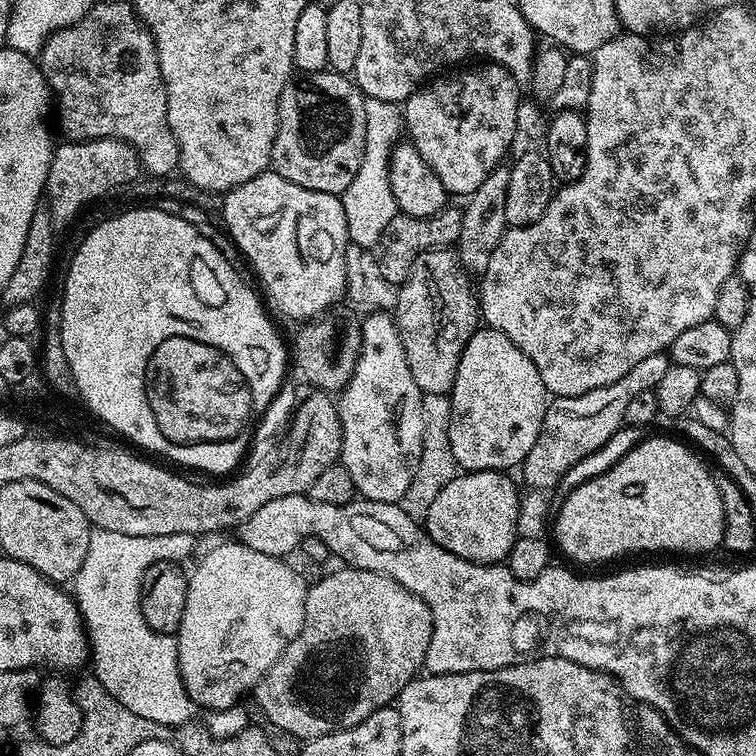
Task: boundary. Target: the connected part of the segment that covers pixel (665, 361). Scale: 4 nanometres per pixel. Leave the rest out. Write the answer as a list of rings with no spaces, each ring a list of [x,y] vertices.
[[[664,352],[650,354],[650,358],[642,358],[642,362],[638,362],[630,374],[622,374],[622,378],[618,378],[618,382],[610,382],[610,386],[598,386],[598,390],[586,390],[586,394],[577,396],[549,399],[538,442],[534,442],[534,450],[526,454],[522,465],[527,487],[539,490],[555,488],[570,466],[582,462],[586,454],[594,454],[598,446],[602,446],[616,431],[625,427],[626,405],[637,394],[653,391],[669,367],[670,360]]]

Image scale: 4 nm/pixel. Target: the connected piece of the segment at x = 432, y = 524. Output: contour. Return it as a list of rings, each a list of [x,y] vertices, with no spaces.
[[[490,470],[457,474],[436,495],[422,521],[422,527],[428,533],[428,537],[438,546],[450,550],[450,554],[458,558],[466,558],[475,564],[498,564],[507,561],[518,537],[516,527],[522,495],[521,489],[516,489],[516,484],[510,477],[511,475]]]

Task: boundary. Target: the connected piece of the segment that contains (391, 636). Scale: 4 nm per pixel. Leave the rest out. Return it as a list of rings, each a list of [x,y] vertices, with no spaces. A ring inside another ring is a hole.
[[[340,566],[337,572],[334,572],[334,570],[329,571],[327,576],[322,579],[322,582],[309,587],[302,630],[288,643],[286,650],[274,662],[274,666],[270,666],[270,670],[266,670],[266,674],[257,682],[254,689],[256,704],[264,711],[265,721],[268,724],[286,730],[301,742],[307,742],[343,728],[353,728],[358,726],[358,722],[365,720],[374,710],[391,705],[399,696],[400,691],[410,681],[416,679],[418,673],[424,668],[426,650],[430,646],[431,637],[432,615],[424,600],[418,599],[413,592],[406,590],[398,582],[394,582],[394,578],[390,578],[386,574],[362,570],[361,568]]]

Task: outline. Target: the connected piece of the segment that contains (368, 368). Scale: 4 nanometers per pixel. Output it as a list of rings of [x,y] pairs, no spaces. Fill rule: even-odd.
[[[372,310],[365,316],[360,325],[356,369],[338,396],[342,426],[339,463],[350,470],[363,499],[399,504],[413,481],[422,453],[422,393],[410,366],[406,366],[406,350],[393,313]]]

